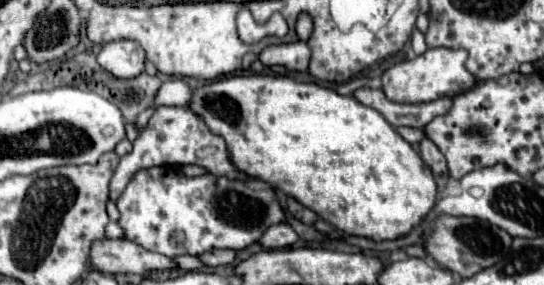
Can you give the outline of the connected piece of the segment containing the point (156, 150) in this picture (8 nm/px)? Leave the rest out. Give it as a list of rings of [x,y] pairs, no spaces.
[[[158,106],[150,116],[148,128],[133,142],[131,153],[123,156],[110,180],[110,200],[118,200],[130,178],[138,170],[152,168],[152,166],[182,166],[182,164],[196,164],[202,166],[206,172],[216,176],[244,176],[240,174],[232,162],[228,160],[226,144],[220,136],[212,134],[206,124],[186,108],[176,106]]]

